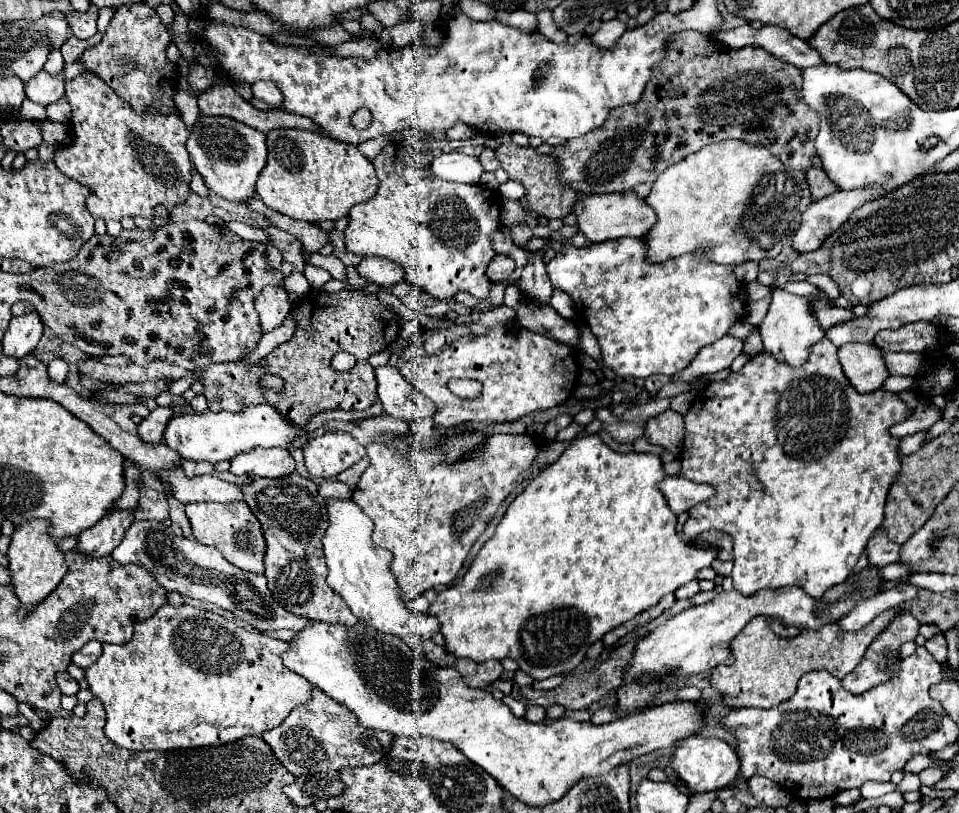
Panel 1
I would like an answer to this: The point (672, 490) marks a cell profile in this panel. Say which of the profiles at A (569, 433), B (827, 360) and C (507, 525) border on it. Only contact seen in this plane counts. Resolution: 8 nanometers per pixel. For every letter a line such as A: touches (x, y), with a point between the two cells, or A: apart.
A: apart
B: touches (701, 482)
C: touches (665, 497)

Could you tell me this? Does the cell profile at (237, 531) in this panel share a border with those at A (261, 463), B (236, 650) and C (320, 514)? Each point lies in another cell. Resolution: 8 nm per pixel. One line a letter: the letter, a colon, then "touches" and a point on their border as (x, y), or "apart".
A: apart
B: apart
C: touches (261, 530)

